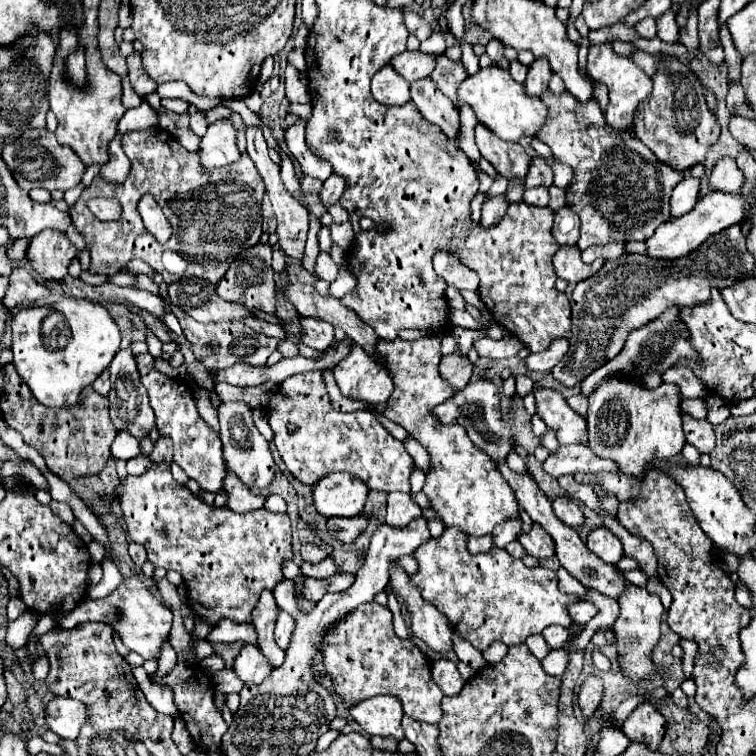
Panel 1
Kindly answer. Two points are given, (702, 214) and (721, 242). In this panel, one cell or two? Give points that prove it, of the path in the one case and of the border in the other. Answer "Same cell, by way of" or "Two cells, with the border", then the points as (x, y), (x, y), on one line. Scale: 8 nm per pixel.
Two cells, with the border (668, 261), (676, 261), (681, 257), (689, 256), (689, 253), (700, 248), (715, 233), (721, 232), (723, 229), (735, 225), (735, 223), (742, 224)

